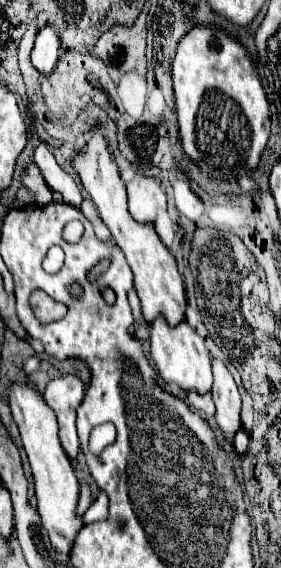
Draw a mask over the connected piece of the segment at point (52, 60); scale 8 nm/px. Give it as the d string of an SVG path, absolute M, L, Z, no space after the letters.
M46 24L44 28L40 28L36 36L36 44L32 50L32 64L42 74L50 74L58 62L58 54L60 54L60 36L52 24Z

